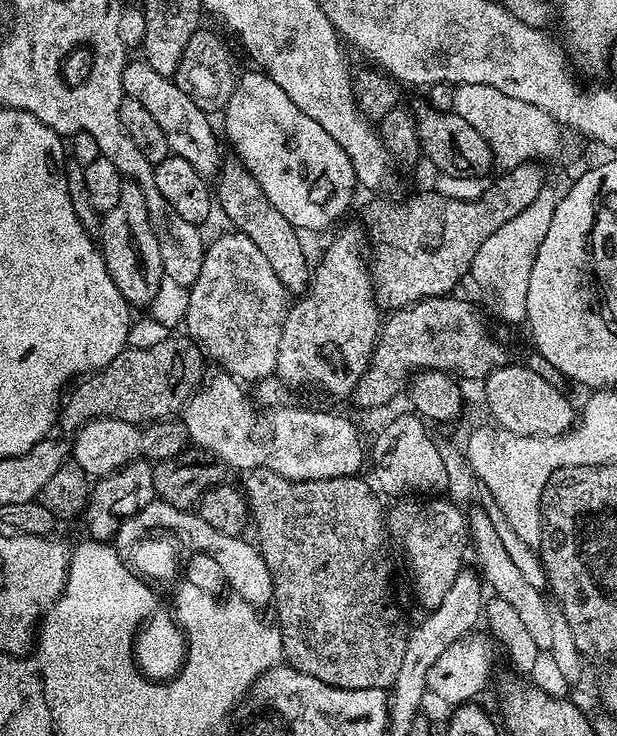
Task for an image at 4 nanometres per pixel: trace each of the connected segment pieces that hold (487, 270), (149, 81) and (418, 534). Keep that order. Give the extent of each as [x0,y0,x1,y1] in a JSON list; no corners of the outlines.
[[473,186,557,324],[122,58,222,178],[390,498,469,609]]

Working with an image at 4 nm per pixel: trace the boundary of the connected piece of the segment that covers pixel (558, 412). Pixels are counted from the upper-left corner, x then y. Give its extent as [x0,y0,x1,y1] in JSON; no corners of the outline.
[482,362,578,436]

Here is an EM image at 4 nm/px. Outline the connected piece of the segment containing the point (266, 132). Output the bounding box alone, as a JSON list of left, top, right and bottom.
[222,71,357,232]

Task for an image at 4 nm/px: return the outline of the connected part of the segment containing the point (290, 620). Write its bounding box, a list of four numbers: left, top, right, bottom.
[242,468,410,690]

